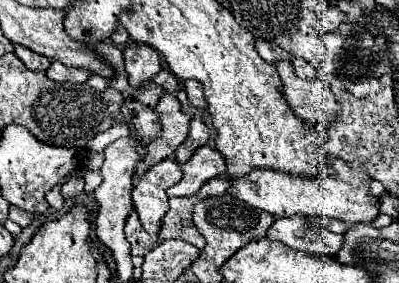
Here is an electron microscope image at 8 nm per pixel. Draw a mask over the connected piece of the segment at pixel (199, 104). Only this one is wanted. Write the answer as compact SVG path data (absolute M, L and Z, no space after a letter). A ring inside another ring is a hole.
M186 80L184 82L184 90L188 94L188 100L196 106L196 108L206 108L206 98L204 98L204 92L202 92L202 84L198 80Z

